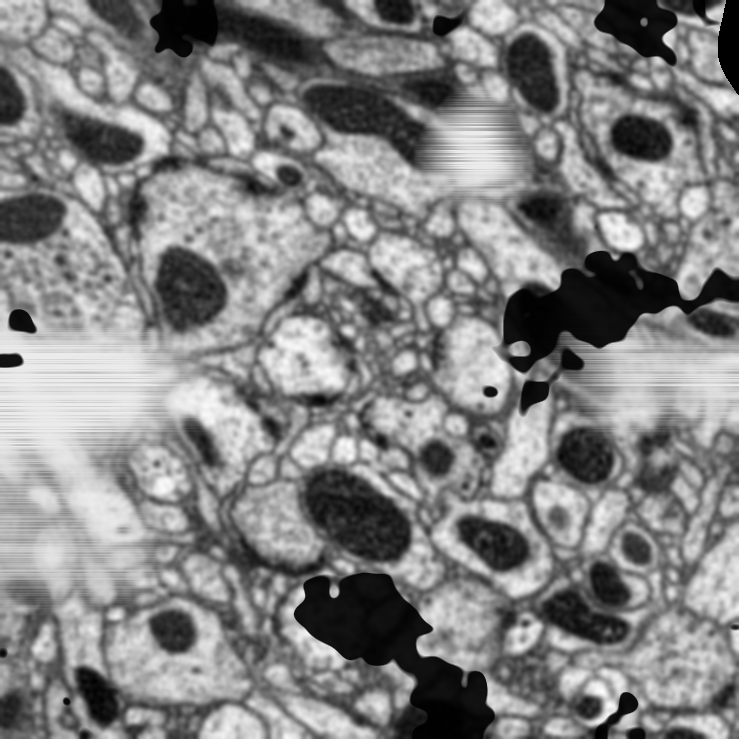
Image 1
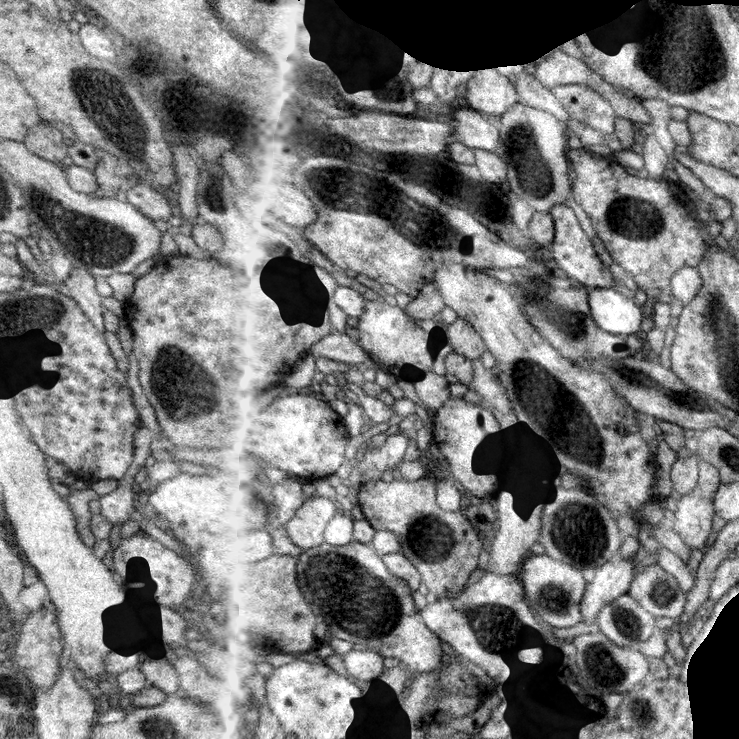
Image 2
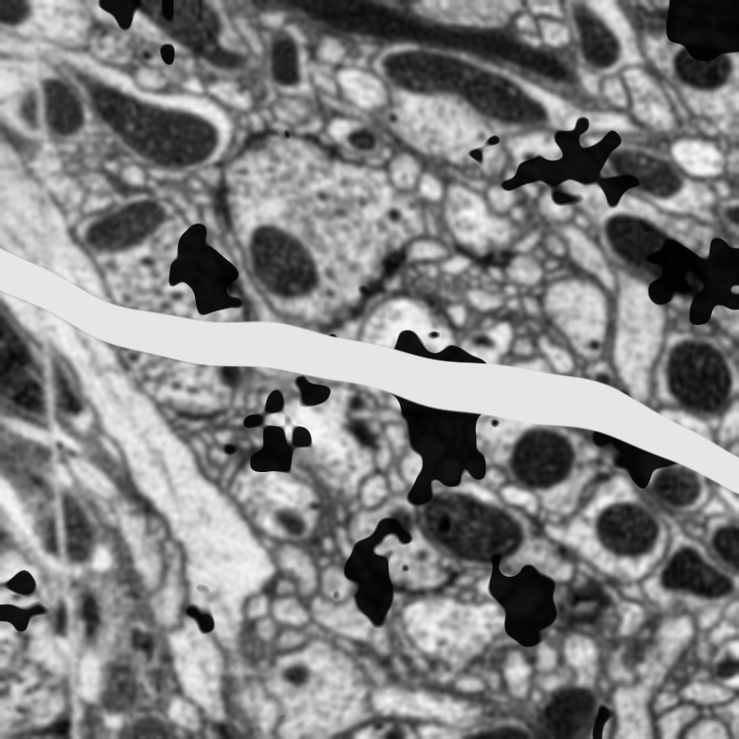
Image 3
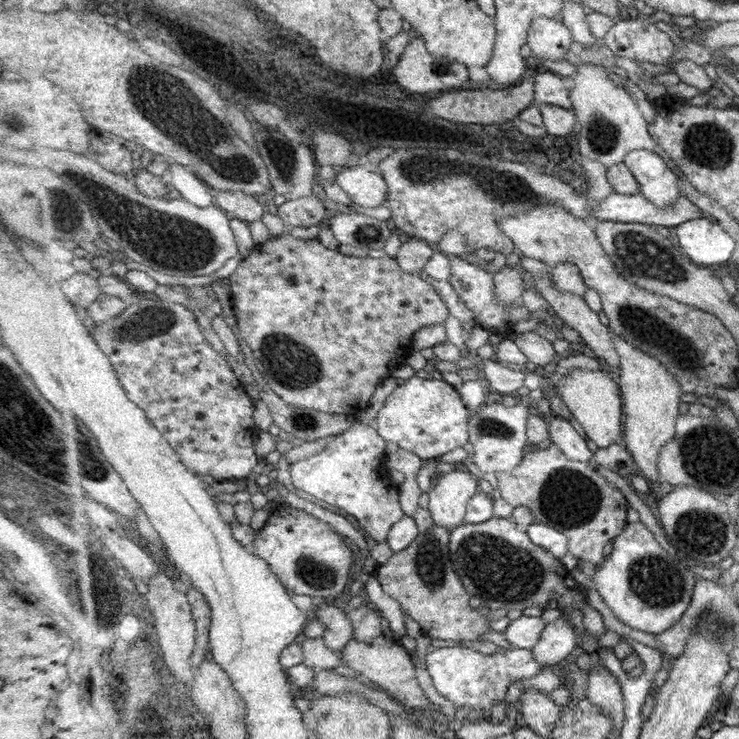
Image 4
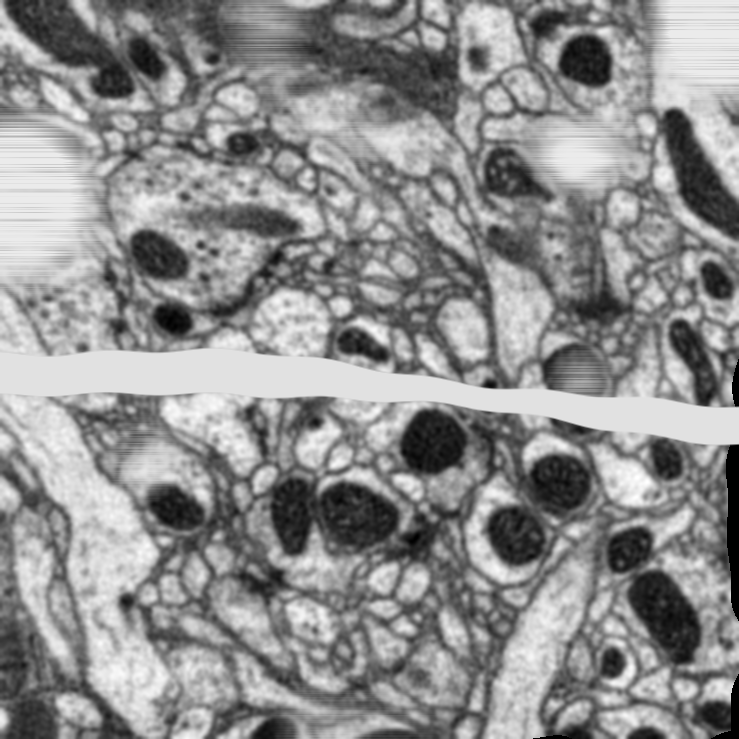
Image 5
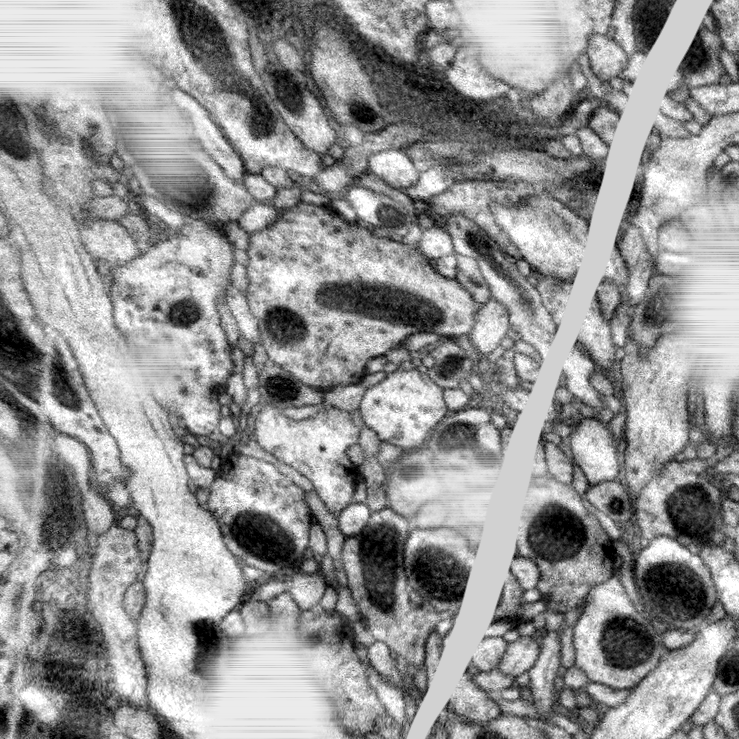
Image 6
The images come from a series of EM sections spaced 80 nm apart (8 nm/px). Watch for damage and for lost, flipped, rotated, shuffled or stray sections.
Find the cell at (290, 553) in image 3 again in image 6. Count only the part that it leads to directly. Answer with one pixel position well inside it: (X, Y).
(285, 613)

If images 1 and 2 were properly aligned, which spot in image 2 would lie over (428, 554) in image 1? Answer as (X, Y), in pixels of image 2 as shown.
(422, 634)

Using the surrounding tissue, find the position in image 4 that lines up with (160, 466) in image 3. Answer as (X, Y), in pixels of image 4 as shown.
(185, 531)

